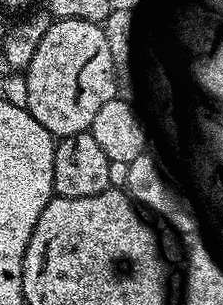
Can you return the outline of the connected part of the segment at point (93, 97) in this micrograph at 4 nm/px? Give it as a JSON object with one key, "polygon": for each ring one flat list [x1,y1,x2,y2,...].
{"polygon":[[53,19,23,73,23,103,29,114,53,138,89,131,94,114,98,114,105,100,109,99,108,80,110,84,112,71,110,46,106,42,103,27,97,21]]}

